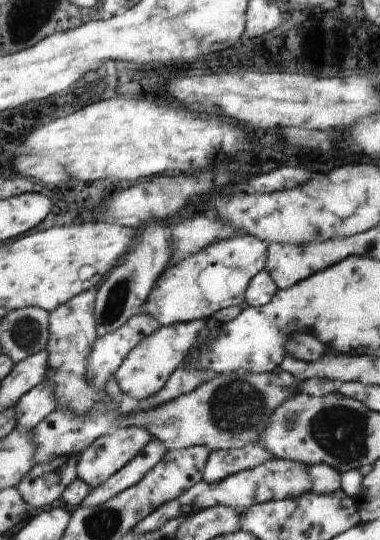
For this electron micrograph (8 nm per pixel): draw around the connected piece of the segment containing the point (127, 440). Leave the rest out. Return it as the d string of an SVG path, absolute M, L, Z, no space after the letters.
M132 426L119 429L101 436L95 440L90 447L80 456L78 470L79 476L85 480L93 489L102 486L110 480L117 472L120 472L127 464L130 464L156 437L148 428Z

